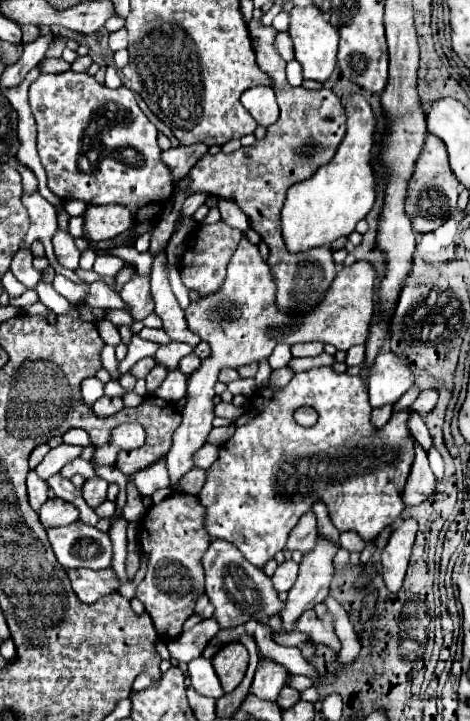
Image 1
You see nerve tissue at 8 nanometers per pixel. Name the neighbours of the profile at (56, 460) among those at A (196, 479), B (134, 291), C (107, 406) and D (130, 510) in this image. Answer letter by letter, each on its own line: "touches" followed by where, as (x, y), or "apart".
A: apart
B: apart
C: apart
D: apart

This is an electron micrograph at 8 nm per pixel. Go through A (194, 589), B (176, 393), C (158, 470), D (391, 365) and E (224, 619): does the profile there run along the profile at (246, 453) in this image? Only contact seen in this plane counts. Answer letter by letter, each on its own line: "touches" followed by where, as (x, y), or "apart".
A: touches (203, 518)
B: apart
C: apart
D: touches (368, 396)
E: touches (238, 550)

